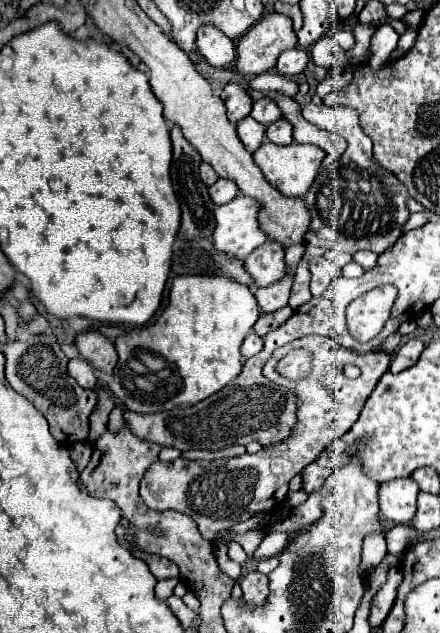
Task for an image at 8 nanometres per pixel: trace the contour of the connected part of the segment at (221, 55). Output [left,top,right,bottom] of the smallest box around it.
[197,23,235,67]

